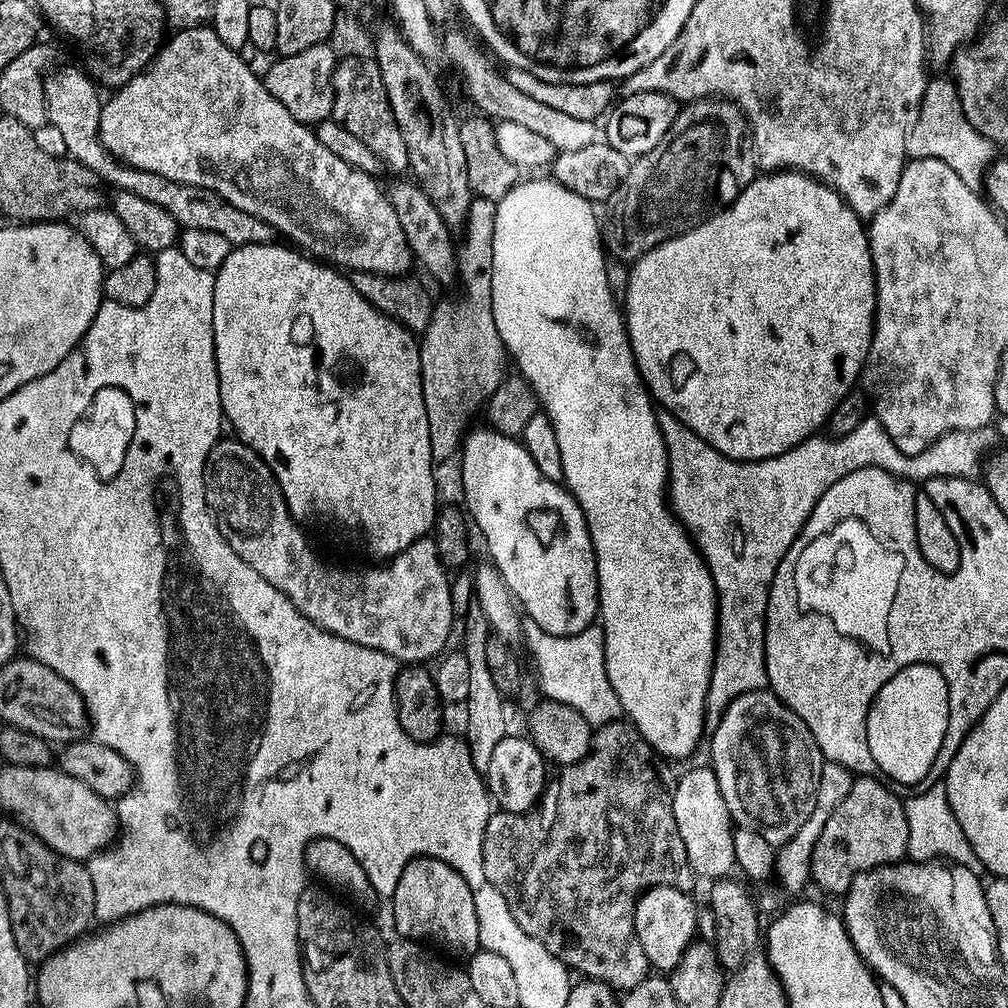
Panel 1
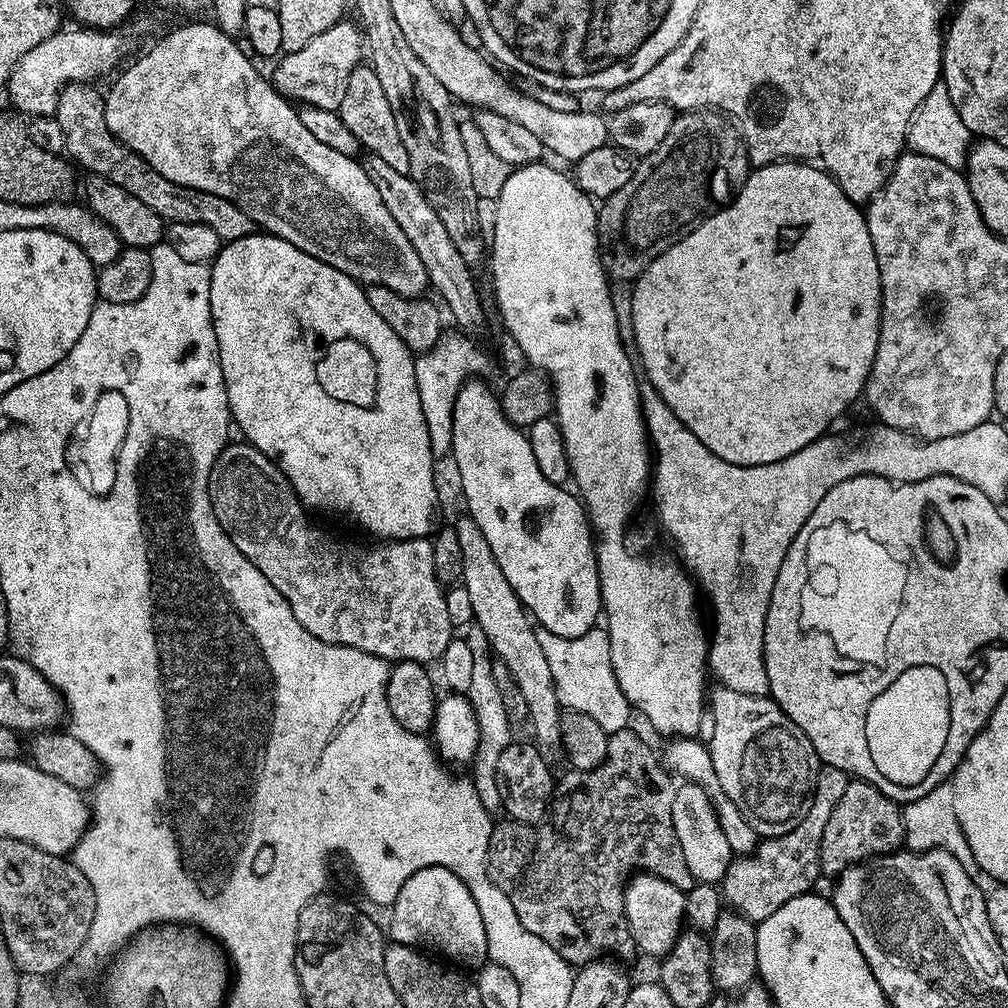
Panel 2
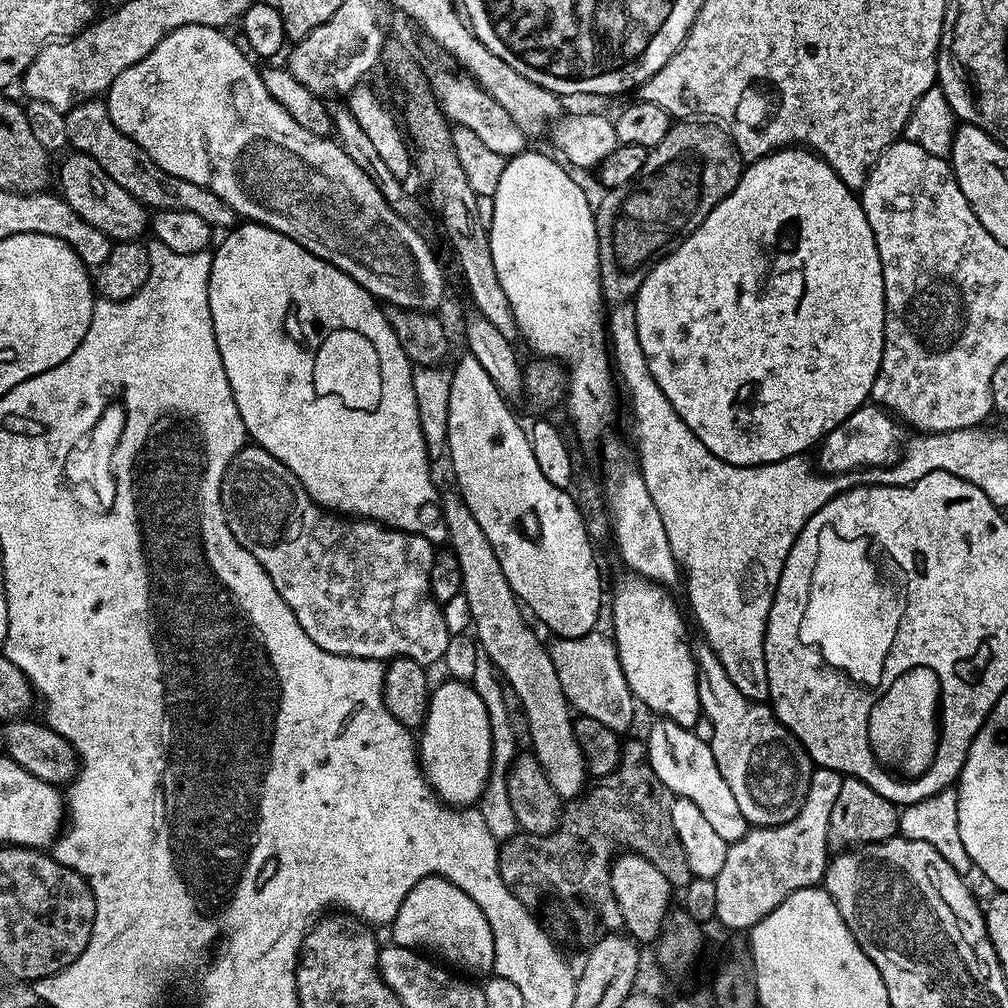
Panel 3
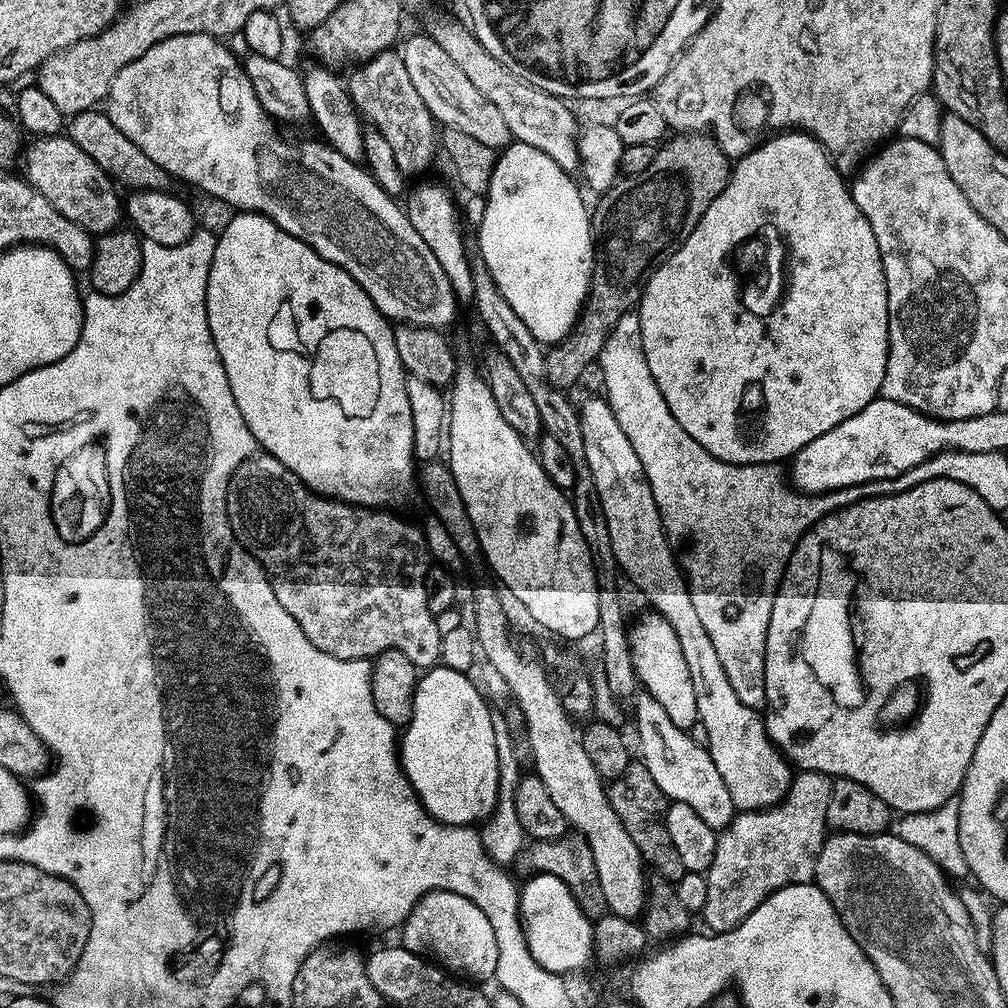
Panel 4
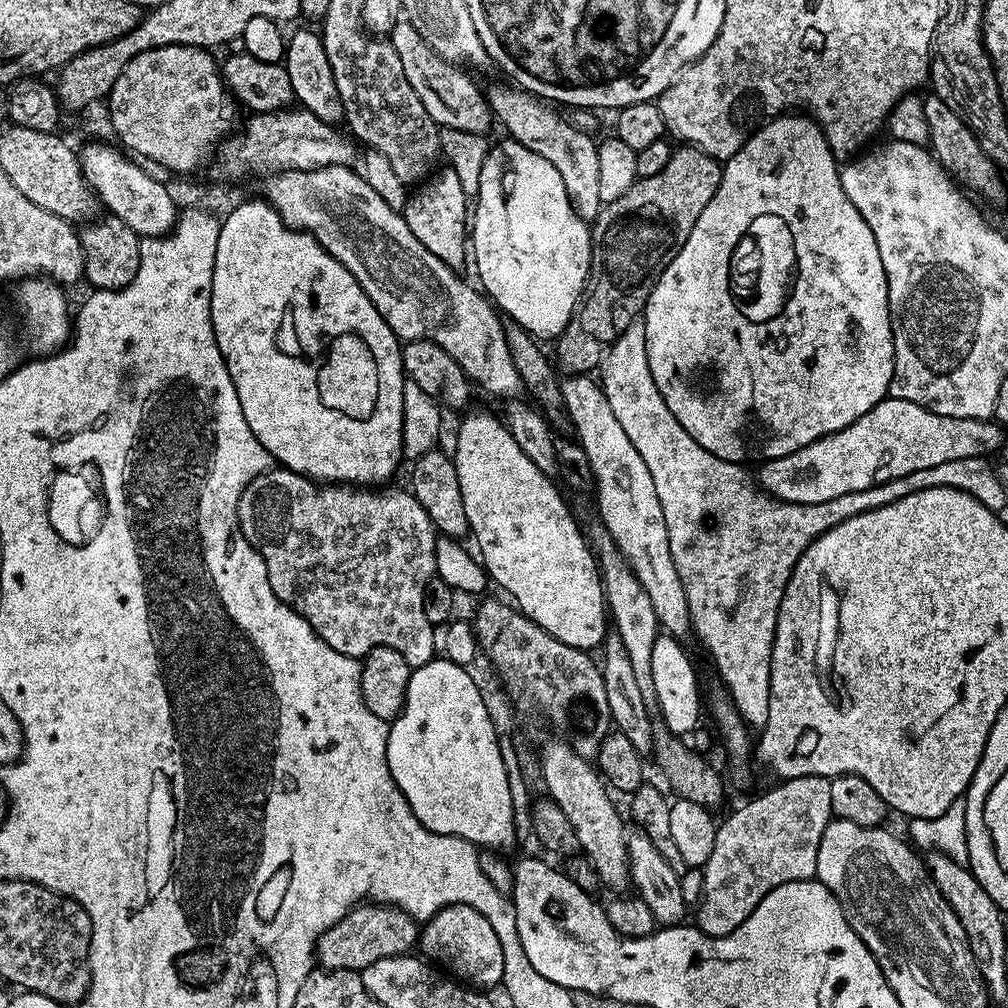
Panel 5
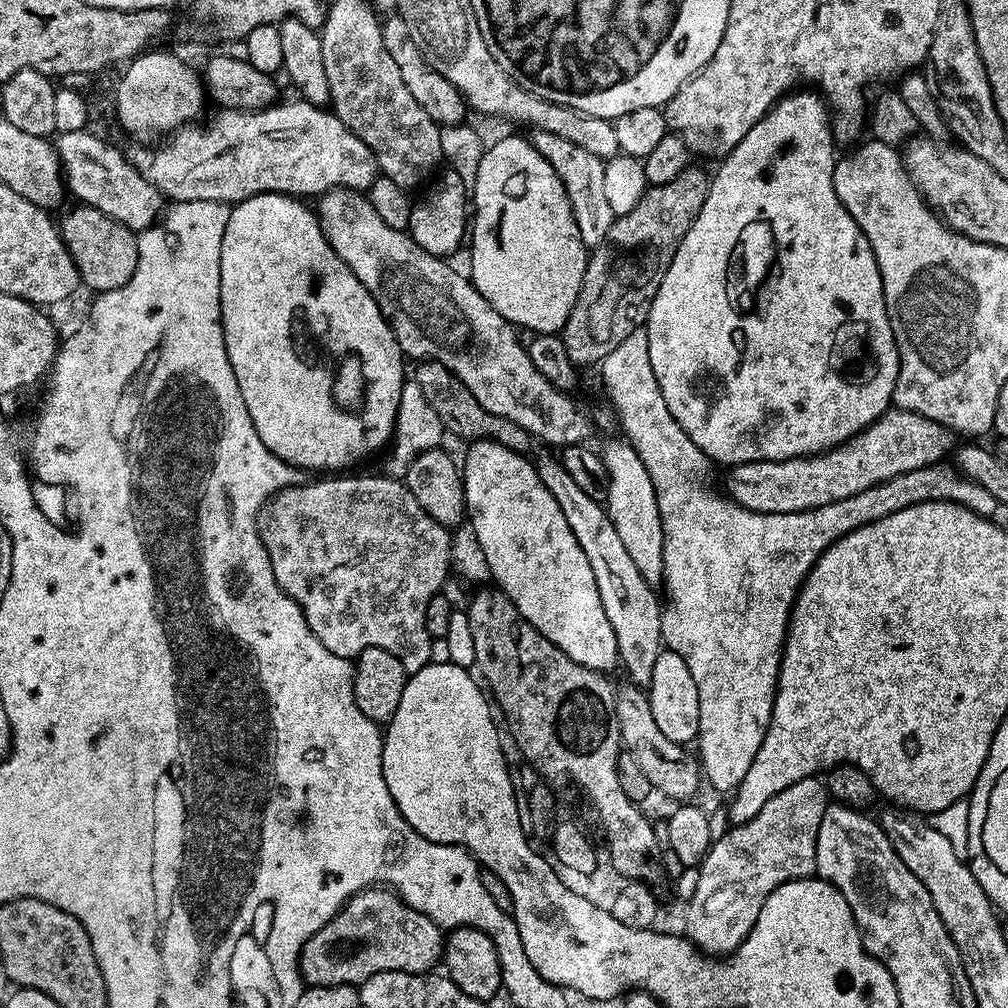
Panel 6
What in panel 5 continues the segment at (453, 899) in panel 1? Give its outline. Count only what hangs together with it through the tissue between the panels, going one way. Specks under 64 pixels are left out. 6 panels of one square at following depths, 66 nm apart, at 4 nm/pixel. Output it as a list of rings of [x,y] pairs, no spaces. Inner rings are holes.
[[[452,905],[436,912],[423,925],[418,948],[425,952],[423,955],[429,961],[435,962],[445,973],[451,974],[465,985],[479,986],[481,989],[492,988],[504,979],[502,942],[498,942],[494,926],[490,926],[490,922],[486,922],[486,918],[482,918],[482,914],[478,914],[473,908]]]

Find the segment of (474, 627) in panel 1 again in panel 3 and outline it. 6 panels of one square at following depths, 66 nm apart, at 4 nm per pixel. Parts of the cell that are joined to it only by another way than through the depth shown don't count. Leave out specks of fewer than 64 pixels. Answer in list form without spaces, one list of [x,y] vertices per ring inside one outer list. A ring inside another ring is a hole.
[[[477,647],[477,665],[474,668],[474,678],[470,681],[472,688],[478,694],[484,708],[486,708],[487,718],[490,720],[491,732],[491,772],[488,775],[487,786],[477,803],[477,808],[482,814],[486,828],[497,842],[506,842],[517,835],[516,819],[514,810],[510,810],[510,798],[508,792],[508,770],[512,761],[518,755],[516,749],[516,732],[510,726],[509,705],[503,700],[503,685],[498,674],[492,665],[489,656],[484,648]]]

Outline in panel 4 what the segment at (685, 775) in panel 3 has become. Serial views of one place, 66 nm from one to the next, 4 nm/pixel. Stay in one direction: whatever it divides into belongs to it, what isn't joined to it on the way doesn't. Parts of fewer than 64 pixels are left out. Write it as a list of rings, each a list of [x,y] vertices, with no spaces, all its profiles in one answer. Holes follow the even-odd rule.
[[[647,694],[637,695],[636,728],[640,731],[639,759],[646,766],[650,778],[662,790],[669,801],[685,804],[714,830],[723,830],[732,823],[737,815],[737,808],[730,798],[730,790],[726,790],[726,782],[722,782],[722,774],[718,774],[718,766],[714,766],[714,758],[708,753],[707,747],[700,744],[685,729],[674,726],[662,710],[662,702]]]

